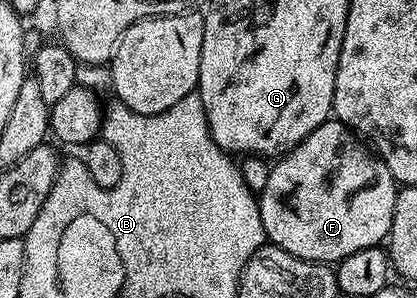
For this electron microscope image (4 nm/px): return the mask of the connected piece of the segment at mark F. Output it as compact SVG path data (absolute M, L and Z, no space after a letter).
M336 119L325 121L319 127L315 127L315 131L311 131L311 135L307 135L307 139L303 139L301 145L296 145L288 155L282 156L269 170L267 187L259 194L261 222L265 228L268 244L289 252L290 255L299 258L299 260L318 263L340 263L344 257L351 255L355 251L378 248L388 238L391 215L395 215L395 199L397 198L398 188L399 186L394 181L391 171L364 140L359 139L357 134L348 129L342 121Z

